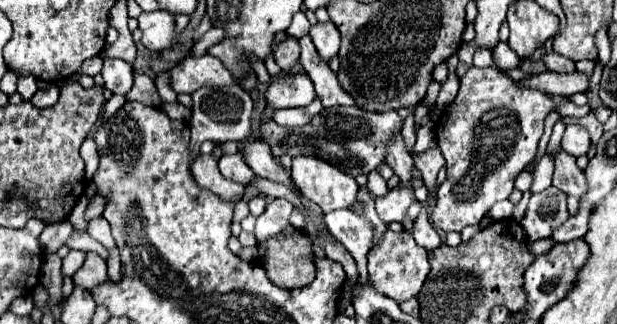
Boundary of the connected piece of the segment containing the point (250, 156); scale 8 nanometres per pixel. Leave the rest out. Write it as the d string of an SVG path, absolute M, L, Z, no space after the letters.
M249 141L245 145L245 163L253 169L255 175L295 189L295 185L291 185L291 175L279 163L275 163L265 141Z

